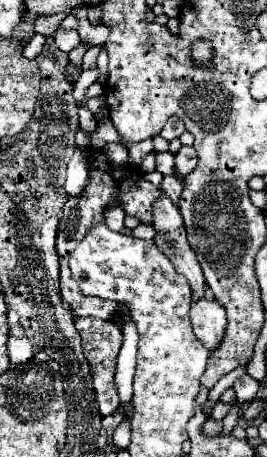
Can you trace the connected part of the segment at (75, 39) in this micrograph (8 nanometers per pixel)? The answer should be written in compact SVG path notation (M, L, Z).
M58 29L58 31L56 31L56 37L54 37L54 43L58 45L60 51L70 53L70 51L72 51L74 47L78 47L78 43L80 43L78 31L64 31L64 29Z

